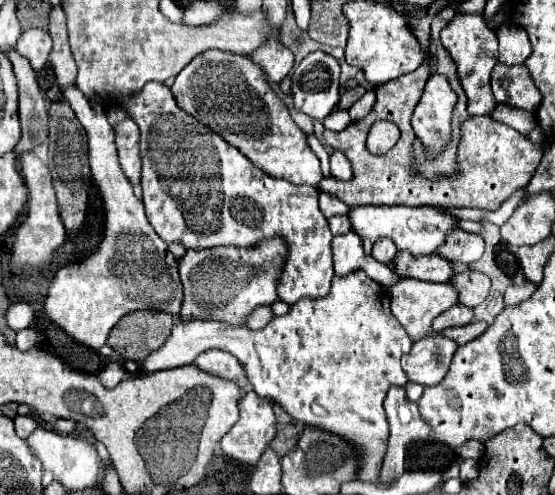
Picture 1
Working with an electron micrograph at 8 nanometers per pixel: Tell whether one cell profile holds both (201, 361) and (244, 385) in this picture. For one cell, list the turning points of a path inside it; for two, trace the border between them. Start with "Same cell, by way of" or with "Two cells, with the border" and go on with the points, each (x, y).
Same cell, by way of (232, 373)

